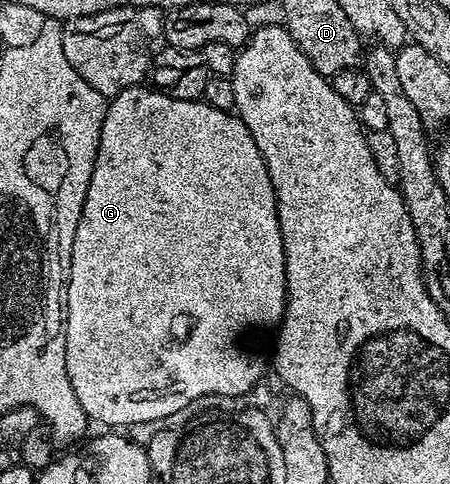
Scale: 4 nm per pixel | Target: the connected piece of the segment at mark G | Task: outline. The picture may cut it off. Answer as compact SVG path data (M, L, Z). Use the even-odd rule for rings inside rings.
M139 85L139 86L136 86L136 87L129 87L129 88L128 88L128 89L124 89L124 90L123 90L123 91L122 91L122 92L121 92L121 93L120 93L120 94L119 94L119 95L115 95L115 96L113 96L113 98L111 98L111 99L110 99L110 100L109 100L109 102L107 102L107 104L106 104L106 116L105 116L105 117L104 117L104 125L103 125L103 126L102 126L102 128L101 128L101 129L100 129L100 145L99 145L99 146L98 146L98 152L97 152L97 153L96 153L96 165L95 165L95 166L94 166L94 168L93 168L93 169L92 169L92 181L91 181L91 182L90 182L90 184L89 184L89 185L88 185L88 193L87 193L87 194L86 194L86 196L85 196L85 197L84 197L84 209L83 209L83 210L82 210L82 212L81 212L81 213L80 213L80 221L79 221L79 222L78 222L78 224L77 224L77 225L76 225L76 237L75 237L75 238L74 238L74 240L73 240L73 241L72 241L72 257L71 257L71 258L70 258L70 279L69 279L69 280L68 280L68 282L67 282L67 283L66 283L66 368L67 368L67 369L68 369L68 381L72 381L72 393L76 393L76 401L80 401L80 405L81 405L81 406L82 406L82 408L83 408L83 409L84 409L84 413L85 413L85 414L86 414L86 418L87 418L87 420L90 420L90 421L93 421L93 422L94 422L94 419L95 419L95 421L96 421L96 422L98 422L98 423L103 423L103 425L104 425L104 426L106 426L106 427L103 427L103 428L106 428L106 429L129 429L129 428L130 428L130 427L131 427L131 426L132 426L132 425L136 425L136 424L137 424L137 423L143 423L143 422L144 422L144 421L156 421L156 420L157 420L157 419L161 419L161 420L163 420L163 421L166 421L166 420L169 420L169 419L168 419L168 417L169 417L169 415L174 415L174 414L176 414L176 413L177 413L177 411L182 411L182 410L184 410L184 409L185 409L185 407L186 407L186 406L188 406L188 405L189 405L189 403L194 403L194 402L196 402L196 401L197 401L197 399L202 399L202 398L204 398L204 397L205 397L205 395L242 395L242 397L246 397L246 396L249 396L249 394L250 394L250 392L251 392L251 391L253 391L253 390L254 390L254 388L255 388L255 387L257 387L257 386L258 386L258 384L259 384L259 383L261 383L261 382L263 382L263 379L264 379L264 376L265 376L265 375L262 375L262 374L264 374L264 373L265 373L265 371L268 371L268 340L269 340L269 339L270 339L270 338L271 338L271 336L273 336L273 335L274 335L274 334L275 334L275 332L277 332L277 330L278 330L278 328L279 328L279 326L280 326L280 324L281 324L281 321L282 321L282 314L284 314L284 313L285 313L285 311L286 311L286 258L285 258L285 257L284 257L284 241L283 241L283 240L282 240L282 234L281 234L281 233L280 233L280 221L279 221L279 220L278 220L278 206L277 206L277 205L276 205L276 193L275 193L275 192L274 192L274 186L273 186L273 185L272 185L272 181L271 181L271 180L270 180L270 178L269 178L269 177L268 177L268 165L264 165L264 157L263 157L263 156L262 156L262 154L261 154L261 153L260 153L260 149L256 149L256 141L252 141L252 133L248 133L248 125L244 125L244 121L243 121L243 120L242 120L242 119L240 119L240 118L238 118L238 116L237 116L237 114L234 114L234 113L231 113L231 112L228 112L228 111L221 111L221 110L220 110L220 109L216 109L216 108L215 108L215 107L213 107L213 106L212 106L212 105L208 105L208 104L207 104L207 103L205 103L205 102L204 102L204 101L199 101L199 100L197 100L197 99L177 99L177 98L176 98L176 97L168 97L168 96L167 96L167 95L165 95L165 93L163 93L163 92L162 92L162 91L155 91L155 90L154 90L154 88L153 88L153 86L150 86L150 85Z

